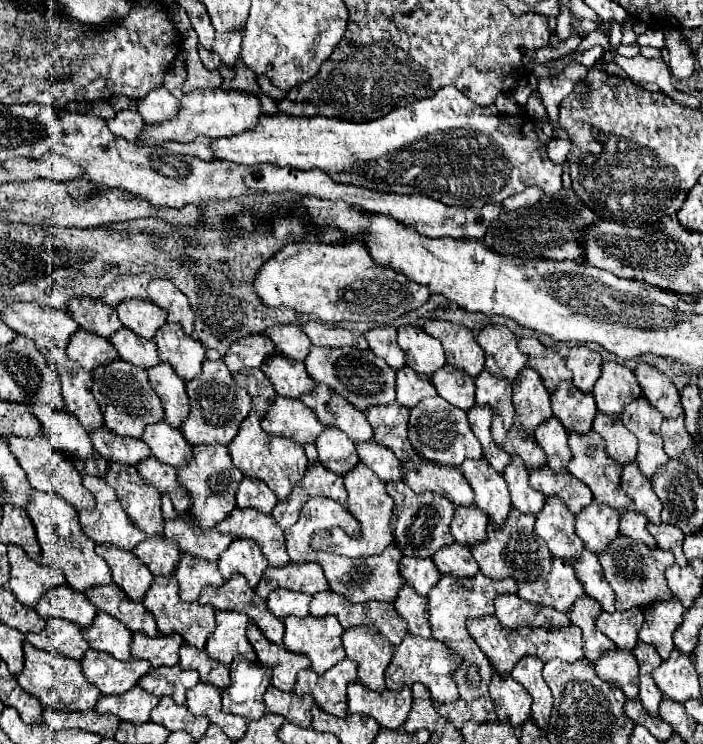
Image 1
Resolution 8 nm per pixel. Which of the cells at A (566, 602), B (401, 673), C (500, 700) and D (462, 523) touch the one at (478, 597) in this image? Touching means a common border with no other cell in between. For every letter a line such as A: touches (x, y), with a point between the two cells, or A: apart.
A: touches (518, 587)
B: touches (457, 668)
C: touches (489, 684)
D: apart

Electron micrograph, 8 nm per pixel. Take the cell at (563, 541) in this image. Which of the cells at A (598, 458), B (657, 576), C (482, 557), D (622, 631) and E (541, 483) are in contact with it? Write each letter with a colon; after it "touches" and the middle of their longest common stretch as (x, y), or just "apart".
A: apart
B: apart
C: touches (542, 538)
D: apart
E: touches (563, 503)

